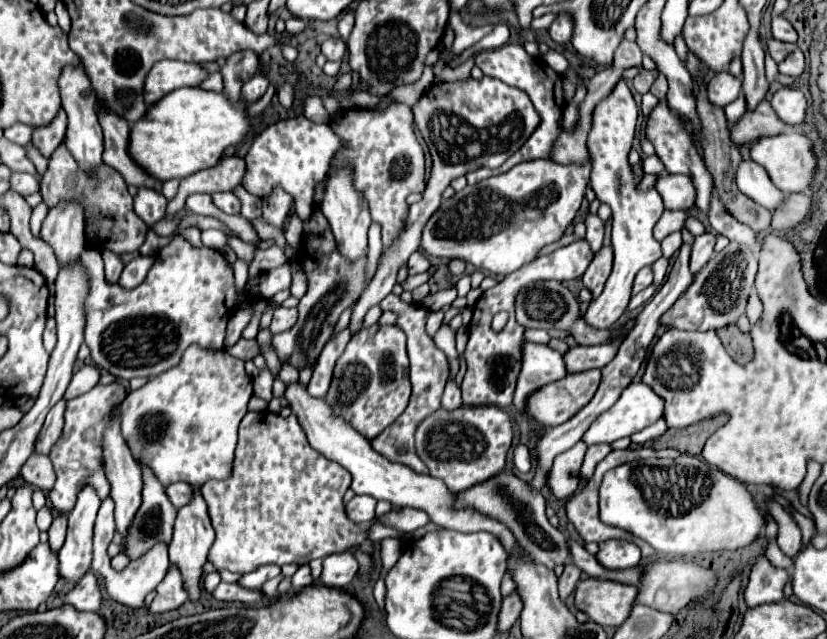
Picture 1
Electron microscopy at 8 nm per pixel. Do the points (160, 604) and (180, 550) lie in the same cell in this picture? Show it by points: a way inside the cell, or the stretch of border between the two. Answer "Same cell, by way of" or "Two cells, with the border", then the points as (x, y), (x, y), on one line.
Two cells, with the border (170, 565), (175, 565), (181, 572), (188, 600)

